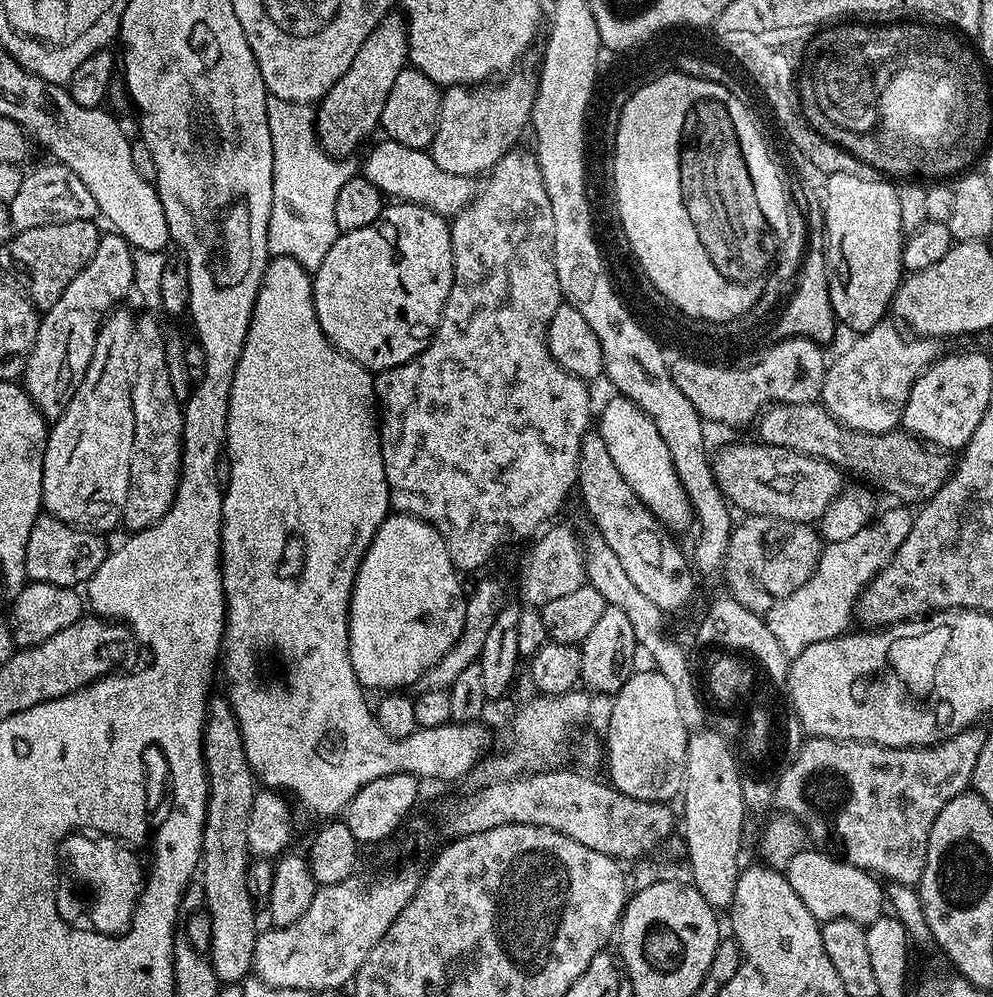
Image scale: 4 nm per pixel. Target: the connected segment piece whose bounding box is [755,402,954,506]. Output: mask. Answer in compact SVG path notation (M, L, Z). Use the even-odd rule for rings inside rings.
M823 403L769 404L755 425L761 441L779 448L789 448L807 456L830 462L841 470L849 468L877 484L884 492L897 496L905 505L927 502L948 481L954 471L954 460L947 451L929 446L907 430L891 432L855 432L834 419Z

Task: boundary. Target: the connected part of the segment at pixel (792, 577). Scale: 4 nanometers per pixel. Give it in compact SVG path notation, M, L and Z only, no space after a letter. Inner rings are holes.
M751 514L743 517L744 521L737 523L733 527L730 538L728 539L728 549L724 555L724 567L722 577L727 595L733 600L742 602L746 610L767 613L776 601L794 594L802 582L806 582L814 574L814 570L820 561L822 551L822 537L812 524L799 524L786 518L777 516L754 516Z

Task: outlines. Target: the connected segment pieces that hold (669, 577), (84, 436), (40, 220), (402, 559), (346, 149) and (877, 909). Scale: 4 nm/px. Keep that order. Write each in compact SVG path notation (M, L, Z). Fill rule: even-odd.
M588 431L582 438L582 450L576 475L578 493L584 499L584 508L593 520L595 531L614 550L618 562L622 562L622 570L630 577L630 582L654 602L666 614L672 614L684 608L692 600L696 592L696 580L693 565L689 557L671 540L663 524L656 515L634 494L630 482L622 478L622 470L614 466L614 458L610 458L610 450L603 436L595 431Z
M124 306L104 317L94 342L94 354L86 366L86 374L76 387L70 406L51 425L44 451L42 470L42 508L47 515L77 528L104 530L121 523L124 503L130 486L130 454L134 446L134 410L132 409L132 372L129 355L134 344L134 316Z
M47 163L25 173L21 189L8 201L8 213L15 231L33 229L37 226L60 225L62 222L93 221L99 215L95 199L78 176L64 164Z
M390 514L384 519L358 566L348 603L350 662L364 689L400 690L403 684L415 685L428 668L454 647L466 618L466 592L460 589L459 578L446 542L434 526L417 516L403 514Z
M389 11L379 20L367 40L362 42L350 70L346 70L319 101L315 113L316 137L317 143L327 154L341 158L354 151L374 130L377 131L386 97L408 61L407 20L401 13Z
M805 850L794 854L786 869L790 886L794 886L794 894L798 894L802 902L806 902L806 910L810 910L810 914L814 914L814 918L821 922L850 918L850 922L865 926L873 924L886 908L886 892L881 881L871 872L856 868L835 855L827 856L824 853L827 851L816 851L820 852Z

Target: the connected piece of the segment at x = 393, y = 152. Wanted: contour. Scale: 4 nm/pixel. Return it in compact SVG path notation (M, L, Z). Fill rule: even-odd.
M387 138L381 139L381 144L376 144L368 152L368 157L364 160L362 175L378 190L383 192L385 197L395 198L405 204L417 204L426 210L434 210L434 214L451 218L456 216L477 195L478 184L471 176L459 176L458 174L446 174L446 170L438 167L438 162L434 162L431 151L422 148L411 148L402 146L402 142L394 142Z

